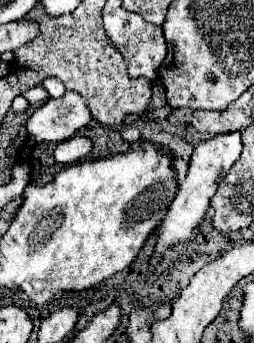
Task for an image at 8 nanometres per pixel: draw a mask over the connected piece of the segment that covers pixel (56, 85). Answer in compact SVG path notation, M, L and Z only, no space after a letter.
M47 78L43 82L43 86L45 86L45 90L49 92L51 98L61 98L65 94L65 86L63 86L63 82L59 78Z

